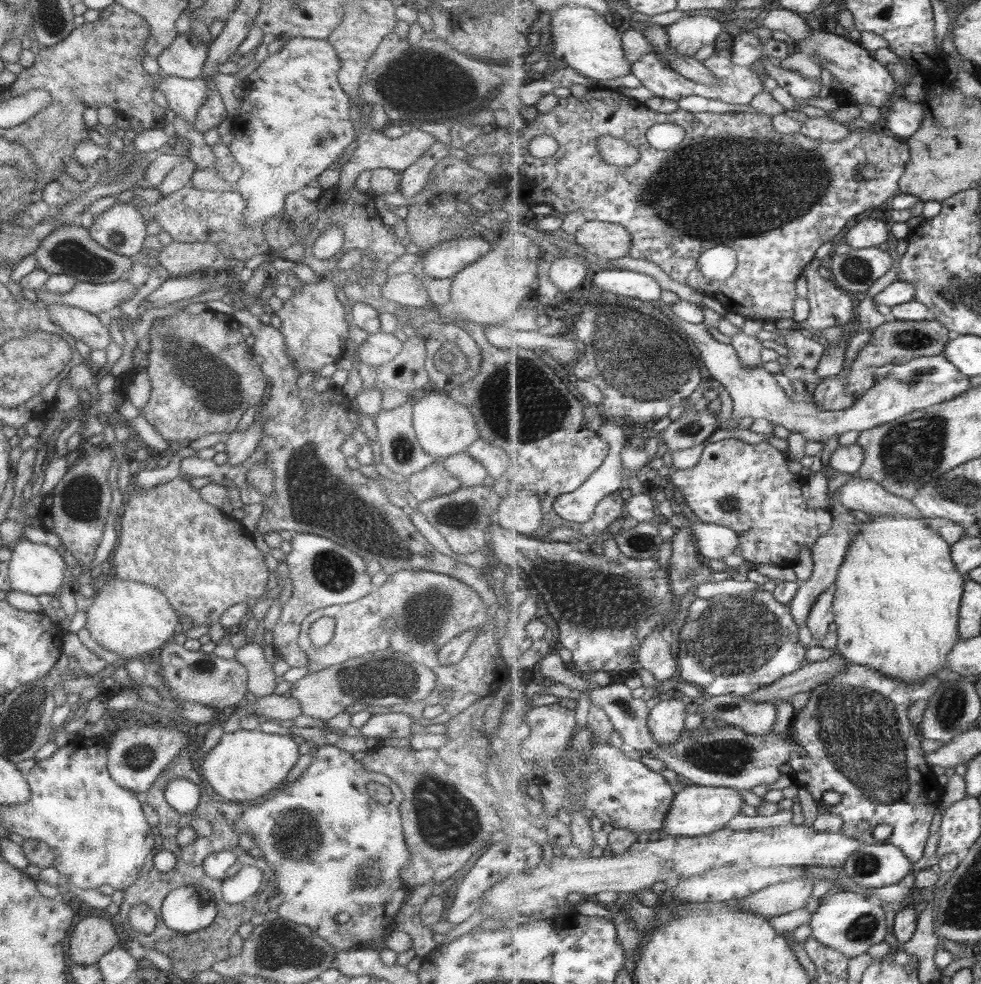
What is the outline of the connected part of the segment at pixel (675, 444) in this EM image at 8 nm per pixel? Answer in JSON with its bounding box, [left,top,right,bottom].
[662,408,717,455]

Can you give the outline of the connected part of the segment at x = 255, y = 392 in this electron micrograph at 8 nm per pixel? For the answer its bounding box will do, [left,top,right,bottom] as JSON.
[139,310,268,442]

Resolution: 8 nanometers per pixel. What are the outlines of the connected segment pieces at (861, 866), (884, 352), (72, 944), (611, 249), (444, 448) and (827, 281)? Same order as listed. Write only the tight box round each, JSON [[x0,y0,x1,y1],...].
[[840,840,913,888],[813,318,951,411],[69,916,118,966],[572,220,632,261],[411,392,478,461],[800,259,858,340]]

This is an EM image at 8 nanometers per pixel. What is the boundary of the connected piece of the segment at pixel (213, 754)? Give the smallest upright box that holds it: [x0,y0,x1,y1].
[199,729,298,802]

